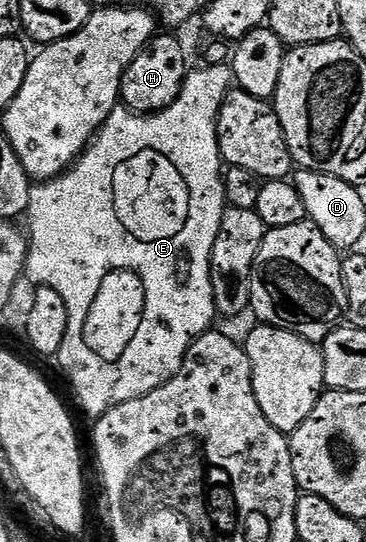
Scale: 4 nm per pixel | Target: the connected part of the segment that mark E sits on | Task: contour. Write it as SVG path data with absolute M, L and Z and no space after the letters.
M204 65L201 70L192 69L188 73L187 79L183 81L181 92L177 96L177 100L173 104L169 104L165 109L158 110L156 114L137 114L134 110L126 108L116 108L109 117L105 120L105 124L99 129L99 133L91 140L90 146L79 155L74 166L65 173L59 174L56 178L52 178L50 182L39 182L32 185L31 195L29 196L29 208L25 215L25 223L27 222L26 229L29 231L29 245L27 248L27 264L25 267L25 278L33 282L36 287L48 286L65 302L65 308L68 309L68 332L64 338L64 343L57 355L57 362L63 365L63 370L67 373L67 378L71 381L71 386L75 389L75 394L79 397L79 402L83 405L83 410L87 414L92 414L92 419L98 420L112 410L114 406L125 404L129 400L137 400L141 396L145 396L149 392L153 392L161 384L165 384L172 376L183 366L183 361L187 355L187 350L191 346L194 339L200 338L206 334L208 330L212 329L214 318L217 318L217 311L215 309L215 297L213 296L213 284L211 283L211 253L213 252L213 244L219 239L219 229L221 228L221 220L223 219L223 212L225 209L225 199L223 196L223 171L225 163L223 157L219 154L219 145L217 144L217 120L219 119L219 109L225 100L227 91L233 82L233 75L226 65L224 66L206 66Z

